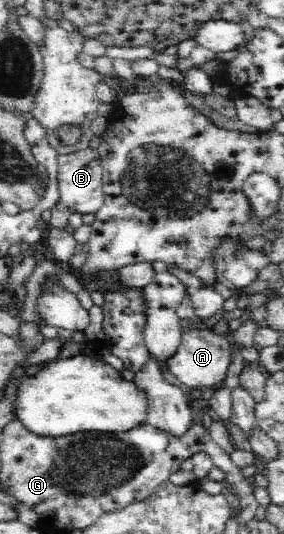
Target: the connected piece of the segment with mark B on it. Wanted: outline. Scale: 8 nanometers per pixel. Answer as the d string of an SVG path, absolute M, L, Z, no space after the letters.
M87 147L77 153L59 155L57 163L61 203L72 211L94 214L104 201L98 151Z

